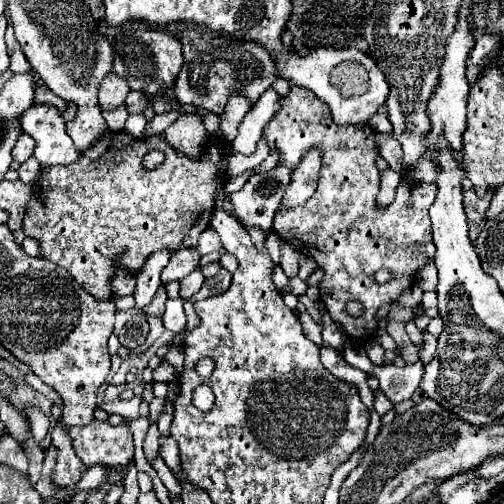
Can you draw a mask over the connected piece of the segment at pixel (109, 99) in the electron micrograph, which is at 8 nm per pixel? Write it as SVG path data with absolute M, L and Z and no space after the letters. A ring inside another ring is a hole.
M111 74L109 78L103 80L103 84L99 88L99 100L101 100L102 108L107 112L117 110L119 106L125 103L129 92L131 90L127 86L127 80L119 78L117 74Z

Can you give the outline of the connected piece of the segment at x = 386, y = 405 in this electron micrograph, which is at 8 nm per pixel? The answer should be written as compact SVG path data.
M381 390L375 392L375 402L373 402L373 406L375 406L375 412L377 412L379 416L385 416L385 414L393 408L393 404L383 396Z

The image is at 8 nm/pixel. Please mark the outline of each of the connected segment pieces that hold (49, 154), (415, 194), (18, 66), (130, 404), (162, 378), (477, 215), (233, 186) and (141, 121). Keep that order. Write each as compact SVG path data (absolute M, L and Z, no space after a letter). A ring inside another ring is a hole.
M35 104L23 114L21 130L35 138L38 155L34 157L41 166L67 166L81 156L73 148L73 140L65 132L65 120L55 106Z
M293 86L289 94L281 96L281 108L273 114L269 124L265 124L263 128L263 138L269 142L269 148L279 150L279 164L285 164L289 170L297 168L297 164L301 162L305 152L309 152L309 148L317 148L321 152L321 172L319 172L319 184L315 194L297 208L277 210L273 218L273 230L283 242L291 244L301 254L313 258L317 266L323 268L325 276L319 284L321 300L329 316L333 318L333 322L339 322L347 330L347 334L359 342L375 336L377 310L383 304L397 302L397 298L415 284L417 272L433 264L433 256L435 256L429 206L435 200L437 184L425 184L425 182L403 178L395 190L393 204L379 208L377 206L379 170L375 166L375 158L379 152L375 148L373 136L375 132L371 130L369 124L353 124L347 128L335 126L333 122L329 122L329 106L321 98L317 98L313 92L305 88L297 88L297 86ZM381 268L387 268L393 274L391 280L385 284L379 284L375 280L375 272ZM351 300L361 302L365 306L363 314L357 318L347 312L347 302Z
M13 52L11 54L11 70L15 70L15 72L33 72L29 68L29 62L25 60L23 52Z
M133 396L131 400L115 400L115 412L123 418L137 418L139 416L139 404L143 402L143 396Z
M163 360L157 370L153 370L153 382L173 382L173 380L177 380L177 376L179 374L177 374L175 366L169 364L167 360Z
M473 188L463 189L463 208L467 214L467 220L469 220L469 238L473 242L477 240L477 236L485 224L485 210L489 208L489 200L493 198L493 194L495 194L495 190L489 188L485 198L479 198Z
M247 170L243 174L228 180L225 184L225 192L233 193L239 191L253 174L253 170Z
M129 116L127 118L127 122L125 122L125 130L133 136L133 138L141 138L141 134L143 134L143 130L145 130L145 124L147 124L147 120L145 120L145 116Z

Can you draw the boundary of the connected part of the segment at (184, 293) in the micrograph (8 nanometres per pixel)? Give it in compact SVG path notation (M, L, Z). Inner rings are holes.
M195 270L195 272L191 272L189 276L185 276L183 280L181 280L181 298L183 300L187 300L187 298L191 298L193 294L197 294L199 292L199 288L203 286L203 274L201 274L201 270Z

